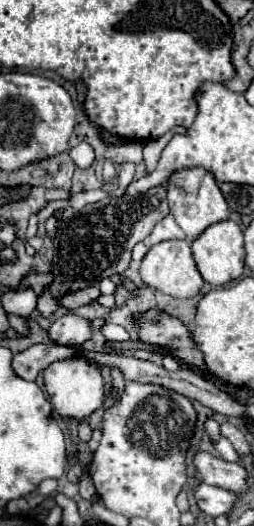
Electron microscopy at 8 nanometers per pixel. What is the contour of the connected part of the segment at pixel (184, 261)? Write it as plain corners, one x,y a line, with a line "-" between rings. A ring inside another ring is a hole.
161,241
157,245
153,245
147,255
141,261
139,267
141,279
151,287
157,289
165,295
171,297
179,297
179,299
189,299
195,297
203,285
203,277
195,267
193,255
191,255
191,245
189,241

